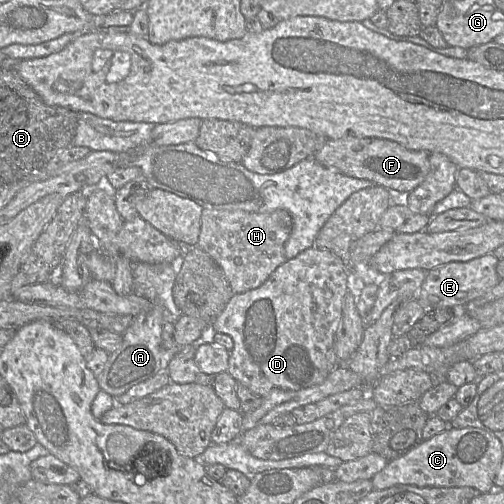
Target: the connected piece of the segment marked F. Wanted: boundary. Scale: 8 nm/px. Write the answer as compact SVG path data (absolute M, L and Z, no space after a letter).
M344 137L327 139L312 157L321 165L347 176L367 179L386 189L409 193L427 176L430 169L429 155L426 151L409 150L387 139Z

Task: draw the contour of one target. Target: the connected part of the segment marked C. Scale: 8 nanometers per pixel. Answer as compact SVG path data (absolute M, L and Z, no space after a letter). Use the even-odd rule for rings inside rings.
M448 425L444 432L423 440L417 447L404 456L389 461L387 465L372 479L374 490L384 490L397 485L411 485L417 487L470 487L481 494L494 491L494 478L503 460L501 442L490 433L473 427L453 429Z

